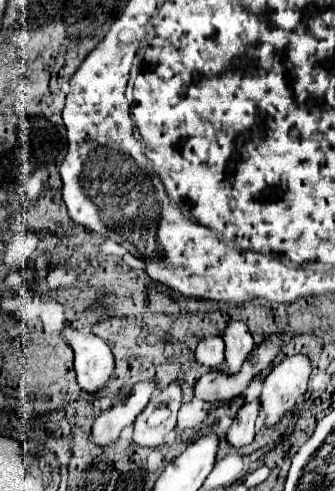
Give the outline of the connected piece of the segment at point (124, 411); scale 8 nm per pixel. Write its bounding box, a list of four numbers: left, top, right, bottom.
[91,383,155,447]

